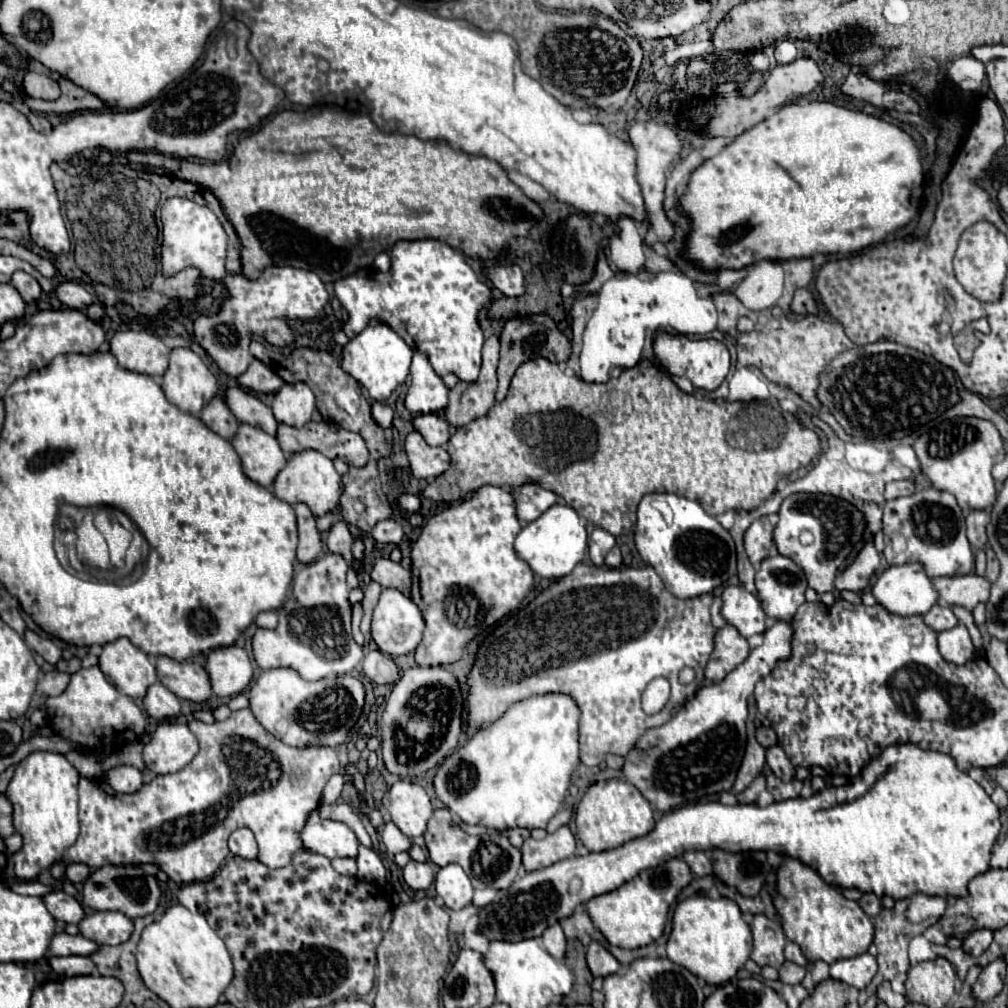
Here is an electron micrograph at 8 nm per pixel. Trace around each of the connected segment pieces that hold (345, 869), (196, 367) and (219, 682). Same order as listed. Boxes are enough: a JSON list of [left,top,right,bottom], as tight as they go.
[[333,857,355,875],[161,347,219,415],[205,645,253,697]]

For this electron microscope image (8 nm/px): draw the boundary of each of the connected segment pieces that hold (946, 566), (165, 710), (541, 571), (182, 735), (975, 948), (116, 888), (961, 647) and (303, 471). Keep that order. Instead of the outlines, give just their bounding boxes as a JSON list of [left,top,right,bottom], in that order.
[[883,487,975,577],[143,683,181,719],[515,503,587,579],[143,723,199,775],[963,929,993,957],[81,865,161,919],[939,623,975,665],[273,449,341,517]]

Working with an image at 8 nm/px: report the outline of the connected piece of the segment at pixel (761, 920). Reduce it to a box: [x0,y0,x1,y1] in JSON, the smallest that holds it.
[751,915,787,969]

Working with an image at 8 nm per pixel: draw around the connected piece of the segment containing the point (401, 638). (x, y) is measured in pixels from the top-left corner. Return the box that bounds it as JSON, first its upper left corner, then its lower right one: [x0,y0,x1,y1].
[371,589,425,657]

